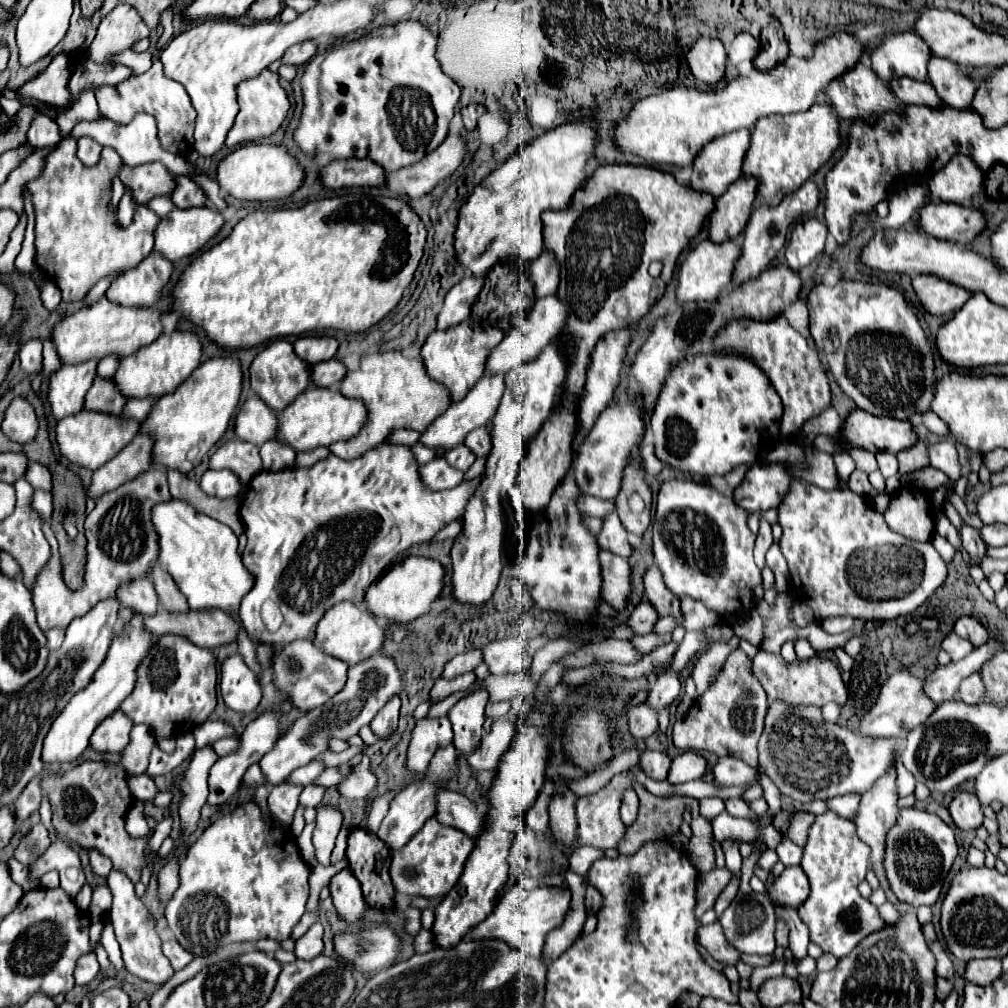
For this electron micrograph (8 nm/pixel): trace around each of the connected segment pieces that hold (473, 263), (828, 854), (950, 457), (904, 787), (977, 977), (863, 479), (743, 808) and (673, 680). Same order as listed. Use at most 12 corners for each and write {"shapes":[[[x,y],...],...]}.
{"shapes":[[[596,121],[564,123],[462,205],[464,269],[544,251],[542,219],[588,181]],[[818,815],[800,867],[810,941],[842,959],[886,927],[858,891],[870,869],[856,823]],[[952,441],[928,447],[930,467],[950,479],[960,477],[958,453]],[[898,761],[898,791],[900,797],[914,793],[916,779]],[[974,959],[966,979],[992,985],[1002,977],[1002,959]],[[860,469],[850,475],[848,489],[866,501],[874,501],[880,491],[870,485]],[[739,797],[725,800],[725,809],[733,817],[756,823],[762,816],[754,814]],[[666,671],[650,683],[650,707],[678,699],[678,671]]]}

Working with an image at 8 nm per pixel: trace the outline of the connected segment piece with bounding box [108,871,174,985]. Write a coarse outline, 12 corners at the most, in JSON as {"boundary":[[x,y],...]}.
{"boundary":[[110,871],[110,921],[126,971],[154,985],[174,975],[134,884]]}

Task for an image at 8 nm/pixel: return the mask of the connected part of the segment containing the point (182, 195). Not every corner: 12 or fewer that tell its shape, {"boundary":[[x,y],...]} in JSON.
{"boundary":[[176,177],[176,207],[202,207],[206,193],[188,177]]}

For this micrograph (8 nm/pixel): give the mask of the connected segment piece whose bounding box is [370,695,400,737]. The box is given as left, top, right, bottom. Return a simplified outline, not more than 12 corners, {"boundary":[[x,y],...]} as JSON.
{"boundary":[[400,697],[380,709],[370,723],[378,737],[396,729]]}

